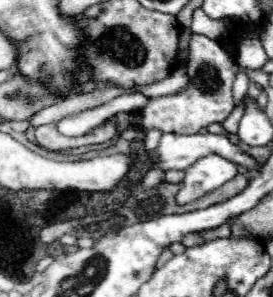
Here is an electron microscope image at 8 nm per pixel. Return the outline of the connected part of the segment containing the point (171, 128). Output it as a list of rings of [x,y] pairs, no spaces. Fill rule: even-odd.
[[[194,34],[190,40],[190,54],[188,54],[188,76],[190,76],[188,88],[174,96],[152,98],[148,106],[140,110],[140,126],[146,130],[158,128],[162,132],[174,134],[196,134],[200,132],[200,128],[206,128],[212,122],[224,122],[228,114],[234,110],[232,84],[236,74],[238,64],[234,46],[224,48],[220,46],[218,40]]]

